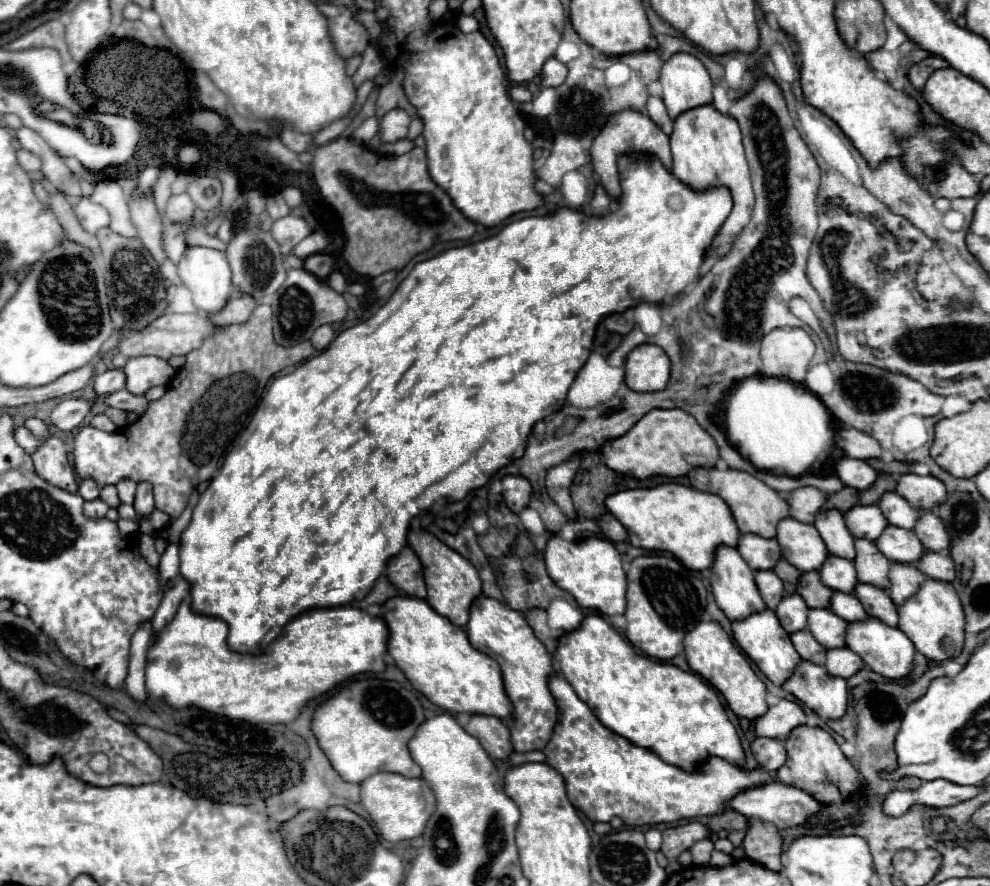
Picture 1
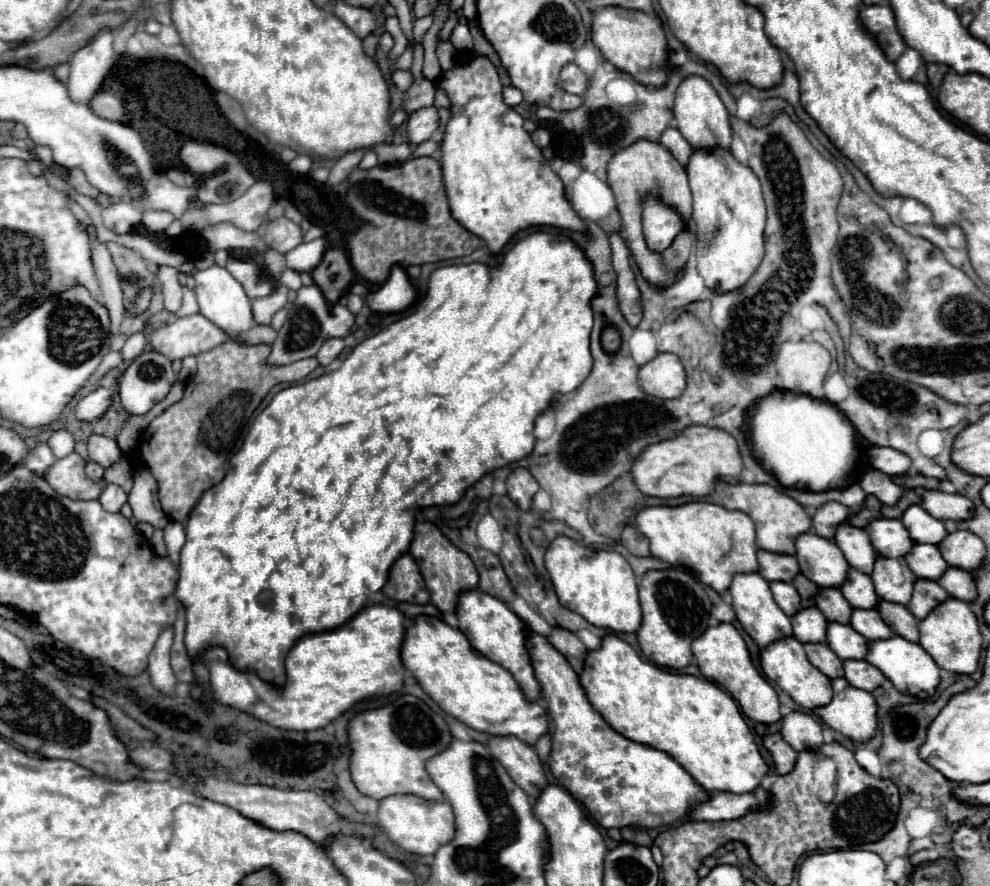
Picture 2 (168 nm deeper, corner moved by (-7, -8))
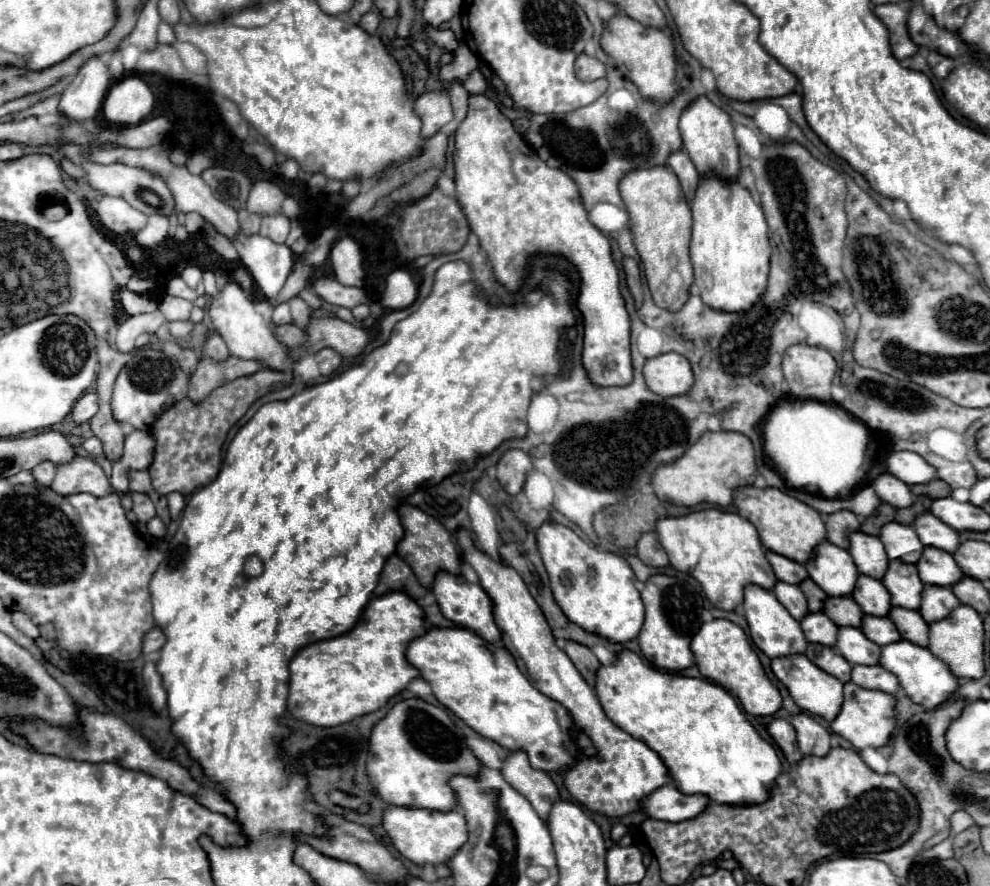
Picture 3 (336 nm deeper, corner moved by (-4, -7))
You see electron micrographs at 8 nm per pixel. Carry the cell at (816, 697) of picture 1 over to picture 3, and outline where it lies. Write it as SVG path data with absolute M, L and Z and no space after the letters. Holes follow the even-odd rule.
M847 683L845 685L845 703L841 709L841 715L837 715L837 719L831 723L831 729L845 737L847 741L851 741L859 751L861 749L879 749L883 745L889 743L891 733L897 725L897 709L895 709L897 697L889 695L885 691L871 691L871 689L863 689L855 683Z

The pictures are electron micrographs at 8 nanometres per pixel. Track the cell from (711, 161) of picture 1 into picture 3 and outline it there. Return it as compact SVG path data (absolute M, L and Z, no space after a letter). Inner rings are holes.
M701 179L695 199L691 203L693 213L693 237L691 237L691 263L695 269L695 285L701 291L701 299L707 307L723 313L749 311L767 289L769 275L769 233L761 207L753 201L751 193L739 185L739 181L725 179Z

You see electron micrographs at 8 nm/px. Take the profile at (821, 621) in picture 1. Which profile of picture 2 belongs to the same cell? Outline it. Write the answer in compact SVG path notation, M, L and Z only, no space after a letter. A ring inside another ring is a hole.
M828 624L826 644L840 656L842 660L862 660L866 656L868 640L860 636L850 624Z

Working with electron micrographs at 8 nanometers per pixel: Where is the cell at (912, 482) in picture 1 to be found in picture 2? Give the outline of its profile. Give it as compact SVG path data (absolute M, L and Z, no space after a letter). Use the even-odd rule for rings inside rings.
M924 490L920 506L938 520L966 520L972 516L972 500L962 494L948 494L942 490Z

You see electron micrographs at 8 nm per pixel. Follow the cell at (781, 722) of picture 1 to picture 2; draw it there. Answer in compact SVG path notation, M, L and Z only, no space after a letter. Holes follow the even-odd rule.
M790 712L782 718L782 738L796 750L816 750L822 746L822 726L806 712Z

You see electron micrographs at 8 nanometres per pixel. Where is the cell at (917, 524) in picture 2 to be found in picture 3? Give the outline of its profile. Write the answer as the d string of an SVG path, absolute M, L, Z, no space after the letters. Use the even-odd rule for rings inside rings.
M933 513L919 515L913 523L913 529L917 531L919 539L929 547L937 547L949 553L959 547L959 533L945 525L941 519L937 519Z

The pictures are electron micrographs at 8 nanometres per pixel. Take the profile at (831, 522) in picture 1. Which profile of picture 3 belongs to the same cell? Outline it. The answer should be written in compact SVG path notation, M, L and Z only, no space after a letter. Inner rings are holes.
M861 531L853 533L849 553L853 555L853 561L857 563L863 575L869 575L873 579L883 579L883 575L887 573L889 557L879 537L873 537Z

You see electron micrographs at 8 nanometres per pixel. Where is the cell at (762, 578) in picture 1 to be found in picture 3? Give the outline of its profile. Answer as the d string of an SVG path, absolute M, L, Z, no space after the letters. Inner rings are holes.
M779 581L773 589L775 597L781 601L781 605L797 619L801 621L807 615L807 599L803 595L803 591L799 589L799 585L789 585Z

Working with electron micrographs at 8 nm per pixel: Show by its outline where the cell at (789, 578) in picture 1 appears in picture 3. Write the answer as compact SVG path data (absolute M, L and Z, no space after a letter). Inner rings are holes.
M805 579L805 583L801 583L799 587L801 587L801 591L805 593L805 597L809 601L809 611L811 613L823 611L823 603L827 599L825 591L821 591L821 587L817 587L817 583L813 583L811 579Z

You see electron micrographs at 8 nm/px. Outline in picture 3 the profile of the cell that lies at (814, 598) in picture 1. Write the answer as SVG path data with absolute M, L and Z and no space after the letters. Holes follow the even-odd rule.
M829 597L825 601L825 613L839 627L845 627L845 625L849 625L849 627L861 627L863 611L861 611L861 607L851 597L841 597L841 599Z

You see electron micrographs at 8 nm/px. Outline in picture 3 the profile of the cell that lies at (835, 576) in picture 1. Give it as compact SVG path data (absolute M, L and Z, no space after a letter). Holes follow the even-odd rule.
M861 575L861 579L857 579L857 591L853 591L853 599L857 599L865 615L887 617L893 607L885 585L877 579L869 579L867 575Z

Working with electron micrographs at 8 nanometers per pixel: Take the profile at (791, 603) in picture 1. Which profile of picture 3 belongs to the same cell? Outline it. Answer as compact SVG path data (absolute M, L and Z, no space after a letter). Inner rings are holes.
M823 611L807 613L805 619L801 619L801 629L809 643L819 643L827 647L835 647L837 643L839 627Z

